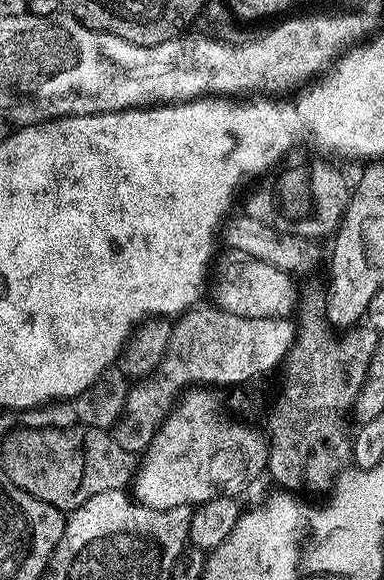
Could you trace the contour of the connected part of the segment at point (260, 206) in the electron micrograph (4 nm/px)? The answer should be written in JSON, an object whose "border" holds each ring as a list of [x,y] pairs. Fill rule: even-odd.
{"border":[[[270,188],[268,189],[256,189],[249,193],[246,199],[246,205],[244,207],[245,215],[240,217],[233,217],[227,222],[224,229],[224,241],[226,237],[227,243],[236,251],[242,253],[241,256],[250,258],[251,260],[262,261],[268,263],[270,266],[274,266],[277,269],[284,270],[285,273],[294,277],[301,277],[300,275],[308,275],[314,272],[322,263],[324,263],[324,257],[322,261],[322,251],[320,245],[317,242],[313,242],[310,239],[296,237],[294,235],[288,235],[280,232],[275,227],[272,220],[272,214],[270,212],[276,209],[276,195]]]}

